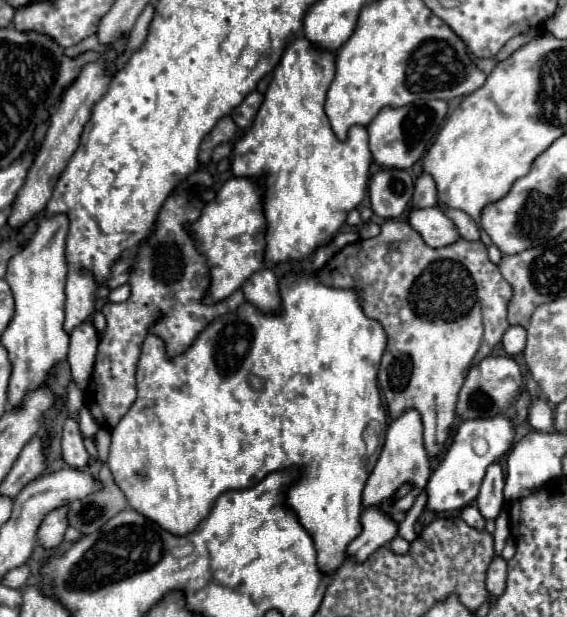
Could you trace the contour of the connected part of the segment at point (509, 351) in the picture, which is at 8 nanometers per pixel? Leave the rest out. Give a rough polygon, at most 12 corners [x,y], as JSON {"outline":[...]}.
{"outline":[[510,327],[502,337],[508,357],[524,351],[526,329]]}

